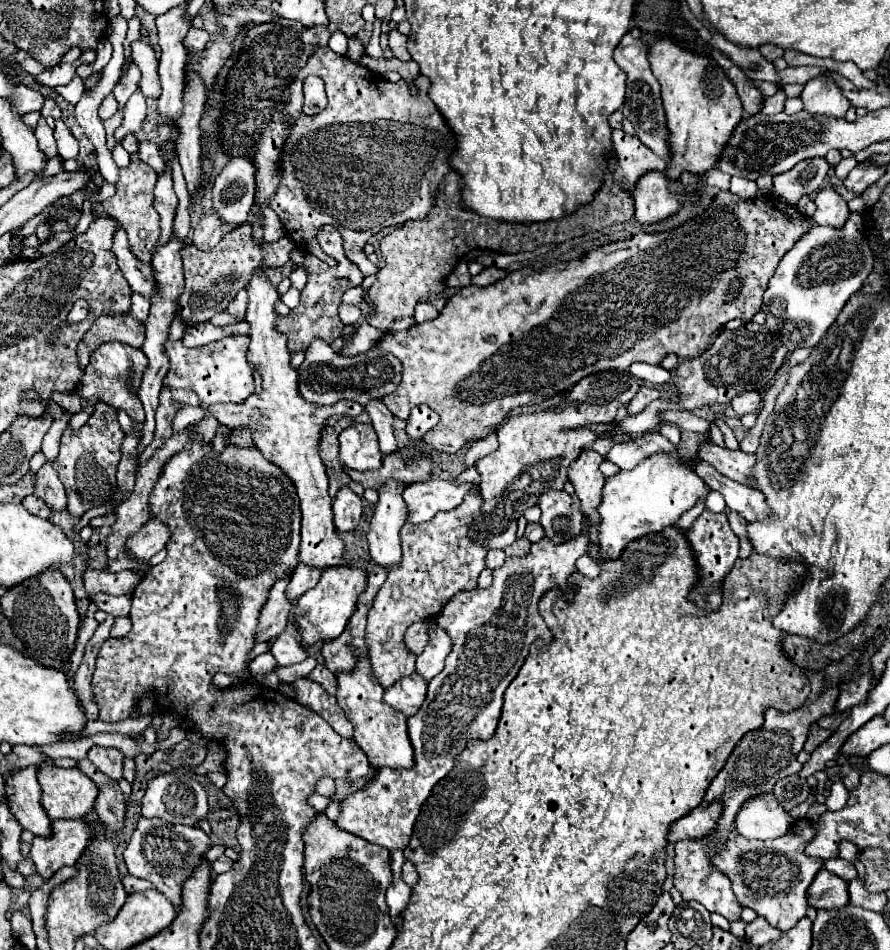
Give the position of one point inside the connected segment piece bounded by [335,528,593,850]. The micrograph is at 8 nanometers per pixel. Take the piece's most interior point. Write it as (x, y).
(492, 629)

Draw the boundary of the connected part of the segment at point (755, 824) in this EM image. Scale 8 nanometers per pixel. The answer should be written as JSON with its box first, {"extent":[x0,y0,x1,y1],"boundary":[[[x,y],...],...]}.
{"extent":[735,792,791,840],"boundary":[[[773,792],[753,796],[751,800],[747,800],[747,804],[743,804],[735,818],[737,832],[751,840],[779,838],[787,834],[791,824],[791,814],[785,812],[785,808],[775,800]]]}

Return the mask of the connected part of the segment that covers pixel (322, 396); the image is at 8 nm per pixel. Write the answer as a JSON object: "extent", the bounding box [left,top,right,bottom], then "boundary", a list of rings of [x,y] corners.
{"extent":[297,338,401,406],"boundary":[[[319,338],[313,340],[311,346],[307,348],[305,360],[297,368],[297,372],[299,372],[299,394],[307,402],[319,406],[331,406],[343,398],[367,406],[369,400],[391,394],[401,382],[401,362],[395,356],[379,352],[379,348],[371,348],[367,354],[345,358],[341,354],[335,354],[331,346]]]}

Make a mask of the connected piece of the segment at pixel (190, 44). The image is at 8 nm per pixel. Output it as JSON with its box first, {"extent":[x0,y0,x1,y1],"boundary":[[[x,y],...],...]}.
{"extent":[183,28,211,50],"boundary":[[[191,28],[189,32],[187,32],[187,36],[183,38],[183,46],[189,50],[189,48],[193,48],[193,50],[201,50],[203,46],[207,46],[211,42],[211,34],[207,32],[207,30],[199,30],[199,28]]]}

